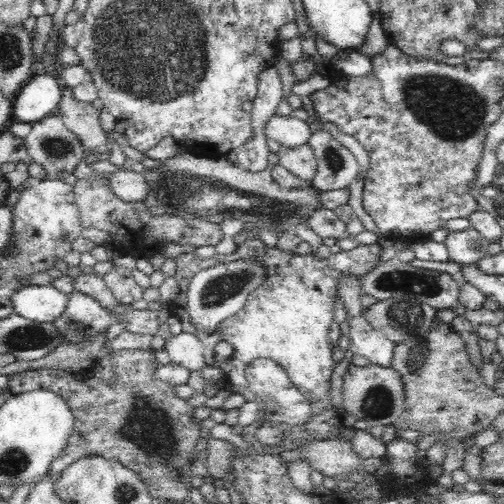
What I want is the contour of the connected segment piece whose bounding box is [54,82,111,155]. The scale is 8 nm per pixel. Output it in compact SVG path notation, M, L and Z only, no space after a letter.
M62 82L60 85L61 101L56 105L54 114L62 117L65 127L80 140L85 151L92 151L92 155L111 151L107 146L108 136L100 124L100 111L92 103L76 101L72 89Z

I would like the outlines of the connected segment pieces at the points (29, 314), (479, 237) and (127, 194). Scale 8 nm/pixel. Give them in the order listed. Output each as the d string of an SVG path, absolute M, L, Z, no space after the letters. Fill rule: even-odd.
M26 286L12 292L14 313L37 323L54 322L68 304L68 293L54 286Z
M471 226L462 231L450 231L443 243L453 262L474 266L488 255L491 242Z
M120 170L120 172L112 172L106 176L111 178L112 193L116 193L116 197L122 201L140 203L151 191L151 186L144 179L143 173Z

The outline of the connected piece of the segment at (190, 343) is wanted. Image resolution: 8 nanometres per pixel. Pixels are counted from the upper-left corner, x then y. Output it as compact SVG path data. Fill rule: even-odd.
M181 331L172 335L164 346L171 359L170 362L186 367L190 372L201 370L206 366L203 342L198 338L198 333Z

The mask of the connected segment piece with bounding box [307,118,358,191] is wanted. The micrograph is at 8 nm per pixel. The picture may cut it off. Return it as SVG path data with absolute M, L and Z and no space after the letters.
M308 118L308 127L310 127L309 146L311 150L315 153L317 159L317 170L314 178L312 178L311 184L318 191L330 191L330 190L342 190L349 187L352 181L358 175L358 162L354 154L350 152L348 148L345 148L333 138L325 130L321 130L316 126L315 122Z

